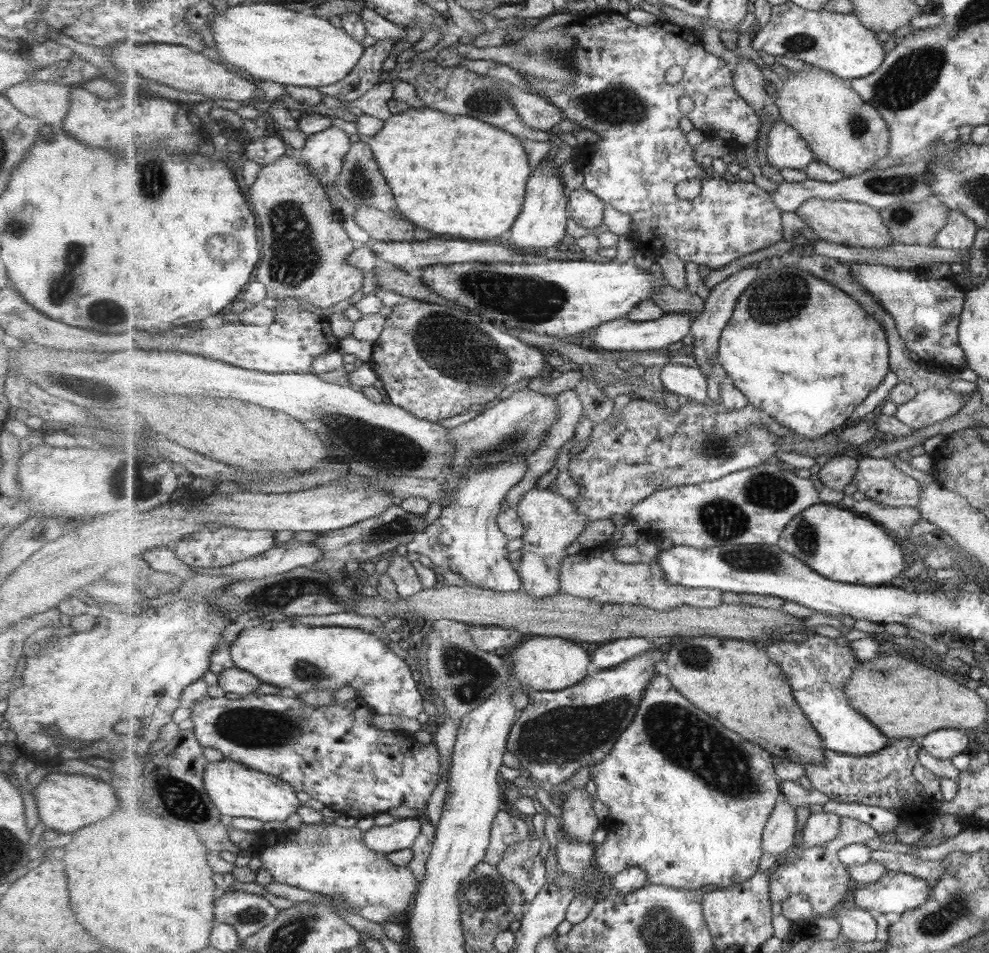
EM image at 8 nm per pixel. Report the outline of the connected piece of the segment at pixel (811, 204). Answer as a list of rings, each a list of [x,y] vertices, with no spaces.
[[[812,198],[797,211],[807,226],[817,234],[818,238],[835,244],[857,248],[887,248],[896,244],[891,228],[887,226],[881,212],[873,206],[845,200],[822,200]]]

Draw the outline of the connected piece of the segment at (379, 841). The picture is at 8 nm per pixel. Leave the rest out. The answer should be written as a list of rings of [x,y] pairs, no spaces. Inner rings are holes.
[[[421,818],[399,819],[388,826],[373,826],[365,832],[365,843],[379,852],[397,852],[411,848],[421,832]]]

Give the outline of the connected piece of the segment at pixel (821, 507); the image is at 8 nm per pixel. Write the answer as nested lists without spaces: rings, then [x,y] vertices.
[[[819,503],[799,513],[783,531],[778,546],[793,556],[799,557],[805,564],[809,564],[815,572],[831,580],[849,584],[861,584],[870,587],[887,585],[893,582],[905,570],[905,554],[903,548],[897,544],[892,534],[887,534],[885,527],[877,526],[874,520],[856,513],[853,509],[839,504]]]

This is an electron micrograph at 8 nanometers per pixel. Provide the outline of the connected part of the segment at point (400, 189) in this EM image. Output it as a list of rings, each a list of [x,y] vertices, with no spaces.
[[[427,106],[411,107],[404,113],[389,117],[385,121],[385,126],[375,136],[361,136],[360,140],[371,145],[371,149],[375,153],[375,160],[381,167],[381,172],[385,174],[387,182],[391,184],[391,190],[394,192],[395,198],[399,200],[398,210],[413,224],[417,224],[425,230],[431,230],[435,234],[455,234],[455,238],[467,238],[467,240],[499,238],[499,236],[503,236],[505,232],[511,230],[511,226],[516,223],[526,203],[527,183],[533,172],[531,172],[531,166],[529,166],[527,152],[523,149],[523,142],[514,134],[507,132],[505,129],[497,128],[487,121],[471,118],[471,116],[453,116]]]

